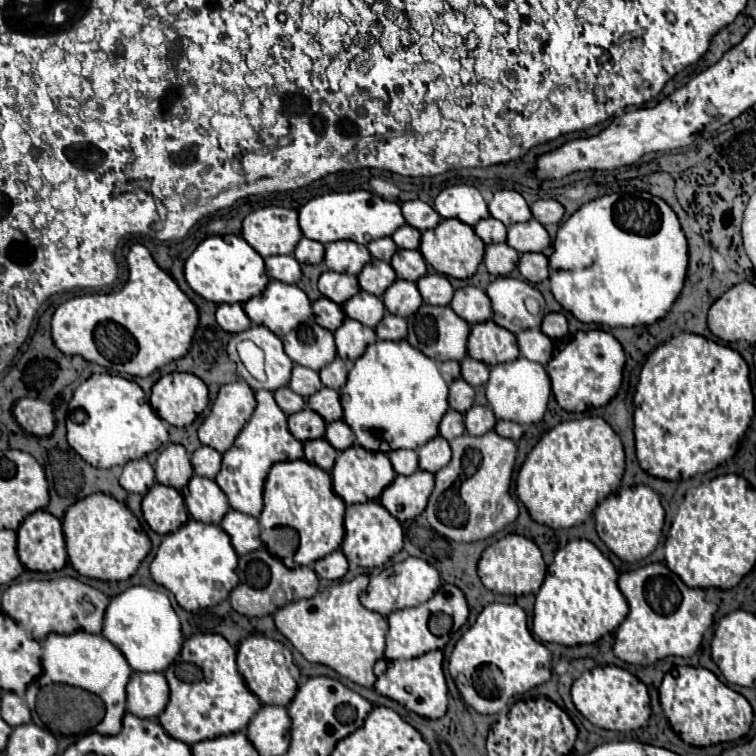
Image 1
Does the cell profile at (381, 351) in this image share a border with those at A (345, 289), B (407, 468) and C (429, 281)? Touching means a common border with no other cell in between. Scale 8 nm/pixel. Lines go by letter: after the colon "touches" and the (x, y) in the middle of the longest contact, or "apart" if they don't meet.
A: apart
B: touches (403, 448)
C: apart

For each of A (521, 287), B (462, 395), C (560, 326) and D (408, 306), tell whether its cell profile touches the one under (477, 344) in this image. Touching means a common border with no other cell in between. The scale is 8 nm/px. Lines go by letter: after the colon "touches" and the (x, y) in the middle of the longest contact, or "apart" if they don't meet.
A: touches (504, 327)
B: apart
C: apart
D: apart

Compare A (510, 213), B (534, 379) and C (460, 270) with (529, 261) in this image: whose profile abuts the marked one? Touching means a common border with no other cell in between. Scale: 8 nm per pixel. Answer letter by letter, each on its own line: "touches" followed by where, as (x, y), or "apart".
A: apart
B: apart
C: apart

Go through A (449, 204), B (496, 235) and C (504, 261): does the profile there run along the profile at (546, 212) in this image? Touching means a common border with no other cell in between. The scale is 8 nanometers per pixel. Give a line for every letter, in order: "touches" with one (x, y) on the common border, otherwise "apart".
A: apart
B: apart
C: apart

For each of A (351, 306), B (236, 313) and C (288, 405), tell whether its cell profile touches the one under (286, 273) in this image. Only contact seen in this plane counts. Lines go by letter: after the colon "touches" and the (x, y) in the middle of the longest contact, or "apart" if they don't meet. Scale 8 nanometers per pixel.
A: apart
B: apart
C: apart

